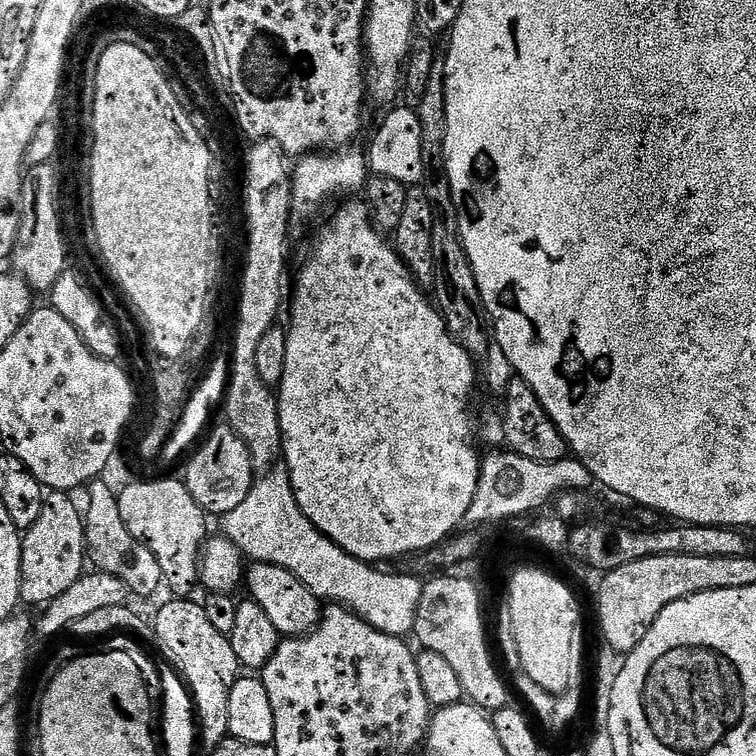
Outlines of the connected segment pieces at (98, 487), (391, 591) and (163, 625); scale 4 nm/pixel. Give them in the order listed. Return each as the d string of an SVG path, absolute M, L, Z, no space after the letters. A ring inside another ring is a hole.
M97 478L87 485L88 509L83 509L84 518L84 546L86 556L89 561L94 563L95 571L105 572L118 578L124 586L128 588L133 597L152 596L156 591L161 591L164 579L162 578L162 569L158 567L154 554L126 530L126 522L122 522L122 510L117 493L112 492L108 484L103 484L103 479Z
M284 463L273 464L261 476L264 477L261 480L259 477L253 483L250 494L246 494L246 502L241 502L240 505L234 506L234 510L219 517L219 531L223 536L230 542L234 542L234 546L238 546L240 553L249 561L258 564L273 564L282 566L282 570L290 570L290 574L294 574L294 578L298 578L298 582L305 584L320 601L350 609L355 616L362 618L370 626L374 626L374 630L382 630L382 634L407 637L407 632L409 635L416 626L418 602L422 598L424 589L421 577L416 574L405 574L403 571L401 571L402 573L379 572L376 569L379 567L354 558L349 552L339 548L329 536L323 536L310 522L310 518L306 518L306 514L302 514L302 510L294 498L290 474Z
M172 598L156 612L154 636L156 644L164 651L163 659L180 674L191 693L195 715L198 717L198 736L208 750L217 748L228 736L228 699L234 682L242 669L234 658L234 646L228 637L218 634L206 619L203 603L192 598Z

